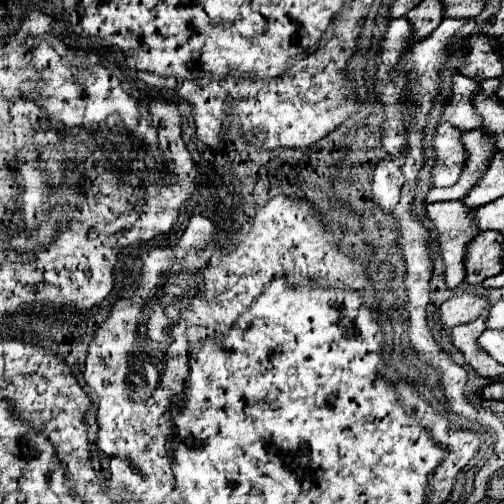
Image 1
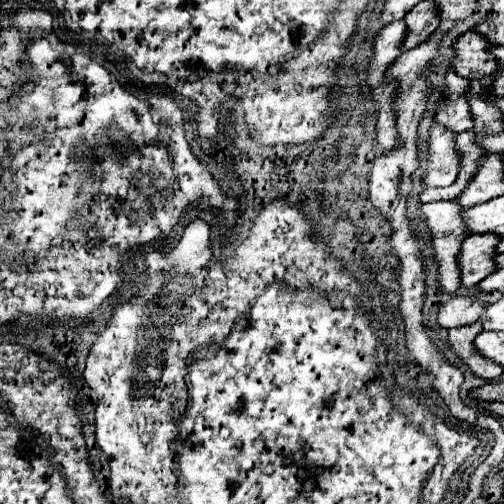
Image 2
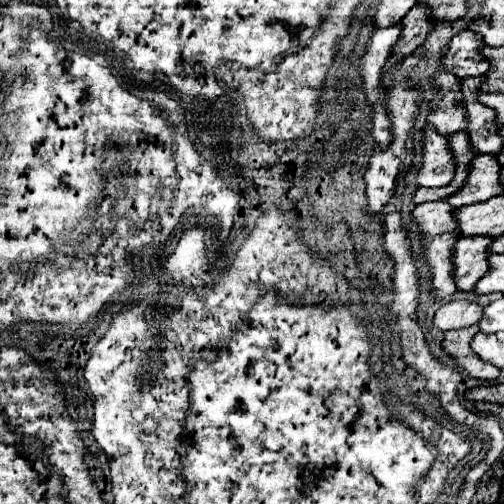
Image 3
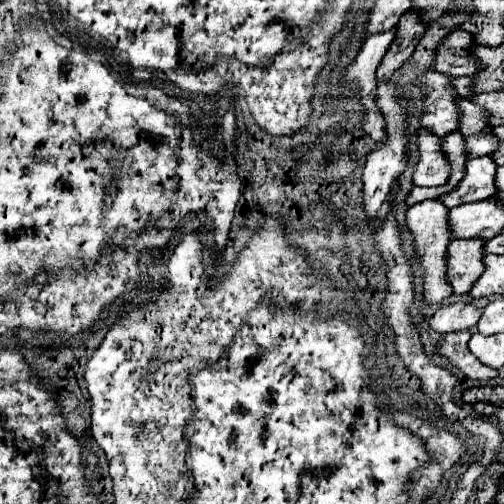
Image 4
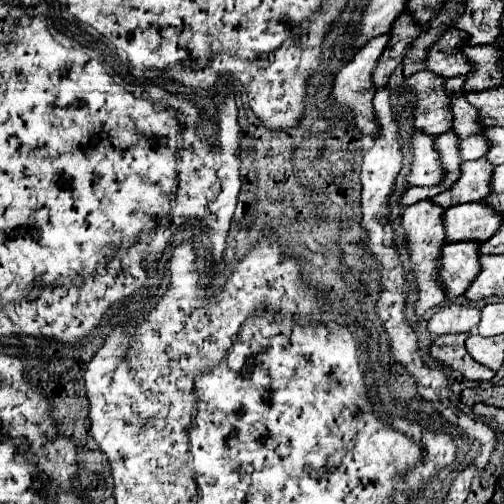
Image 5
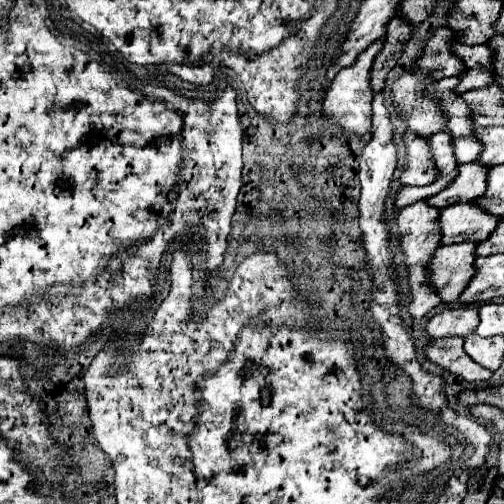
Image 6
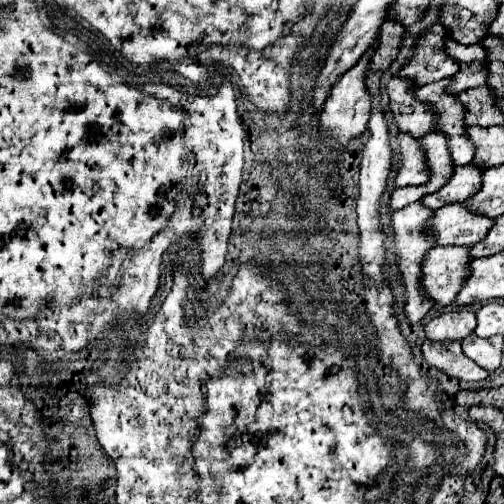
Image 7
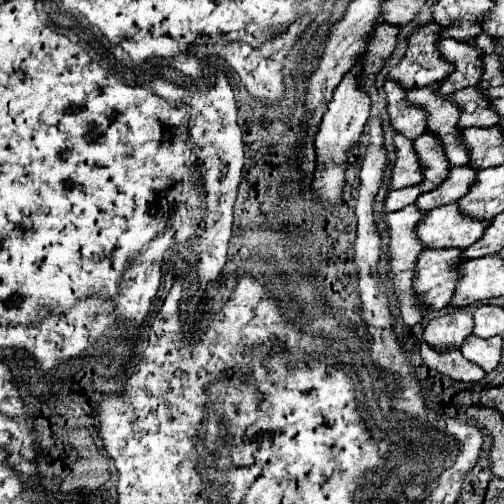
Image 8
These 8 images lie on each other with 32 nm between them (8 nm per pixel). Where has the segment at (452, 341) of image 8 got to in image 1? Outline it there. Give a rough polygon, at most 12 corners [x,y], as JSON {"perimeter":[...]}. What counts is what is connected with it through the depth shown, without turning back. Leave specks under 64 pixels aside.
{"perimeter":[[456,294],[440,306],[446,326],[468,324],[488,308],[488,296]]}

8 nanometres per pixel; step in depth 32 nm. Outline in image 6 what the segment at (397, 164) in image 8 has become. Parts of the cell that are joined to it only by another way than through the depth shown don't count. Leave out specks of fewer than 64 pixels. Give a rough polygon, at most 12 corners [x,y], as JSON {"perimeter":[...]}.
{"perimeter":[[408,132],[404,186],[428,186],[438,178],[428,138]]}

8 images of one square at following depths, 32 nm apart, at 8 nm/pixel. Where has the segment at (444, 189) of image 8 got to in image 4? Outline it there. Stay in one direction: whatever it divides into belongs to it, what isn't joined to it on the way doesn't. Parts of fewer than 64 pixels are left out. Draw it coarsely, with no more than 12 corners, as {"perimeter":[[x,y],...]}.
{"perimeter":[[488,156],[468,160],[464,180],[442,196],[448,208],[492,198],[496,162]]}

